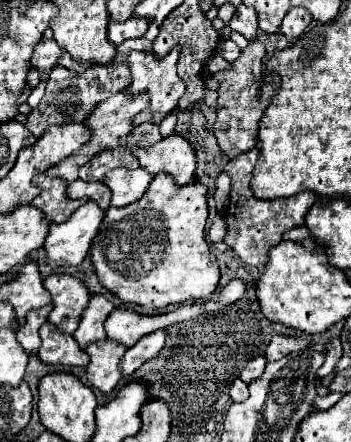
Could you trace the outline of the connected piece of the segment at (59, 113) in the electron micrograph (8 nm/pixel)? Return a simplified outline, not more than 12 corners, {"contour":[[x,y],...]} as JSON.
{"contour":[[159,26],[117,46],[109,66],[81,74],[55,66],[25,122],[39,138],[83,120],[129,86],[129,52],[151,50]]}

